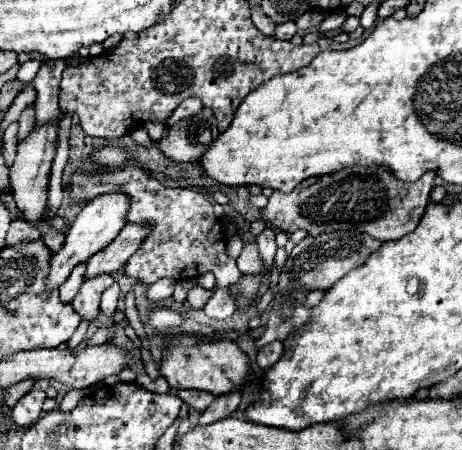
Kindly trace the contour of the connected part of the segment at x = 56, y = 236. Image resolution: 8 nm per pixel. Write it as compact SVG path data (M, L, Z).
M40 220L40 226L38 226L38 230L40 230L40 232L44 232L46 246L48 246L52 252L54 252L54 250L58 250L58 248L62 246L62 242L64 242L64 234L56 232L54 228L48 228L46 220Z

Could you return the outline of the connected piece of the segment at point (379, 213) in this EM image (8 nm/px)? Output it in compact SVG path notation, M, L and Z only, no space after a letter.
M352 166L338 174L308 178L288 194L280 190L272 192L268 206L262 210L262 218L286 234L298 228L310 236L334 230L358 230L378 240L398 240L418 226L430 200L434 176L436 174L428 172L416 182L400 182L388 170L372 166L368 174L360 178L360 166Z

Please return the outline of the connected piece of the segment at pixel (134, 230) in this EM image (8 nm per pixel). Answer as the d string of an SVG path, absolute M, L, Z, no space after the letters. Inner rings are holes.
M126 224L108 248L104 248L100 254L94 254L88 260L84 280L94 278L94 274L114 274L114 272L118 272L128 262L128 258L140 248L142 238L146 238L144 226Z

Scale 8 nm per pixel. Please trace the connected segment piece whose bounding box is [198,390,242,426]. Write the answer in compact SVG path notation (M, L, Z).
M234 390L232 394L222 394L222 396L216 396L212 406L208 406L208 410L202 412L200 416L200 426L206 426L206 424L212 424L212 422L218 422L222 418L228 418L234 414L234 410L238 408L240 404L240 396L242 392L240 390Z

